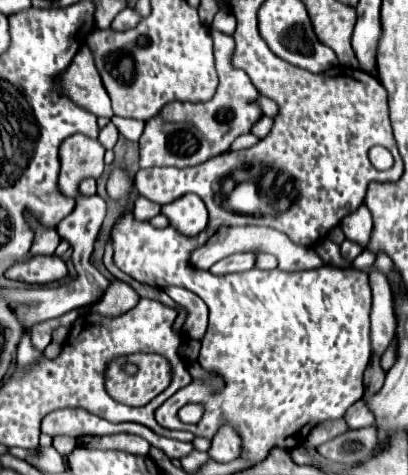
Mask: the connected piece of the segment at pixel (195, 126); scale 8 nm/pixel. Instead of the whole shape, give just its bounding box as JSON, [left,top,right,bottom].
[141,30,263,168]

